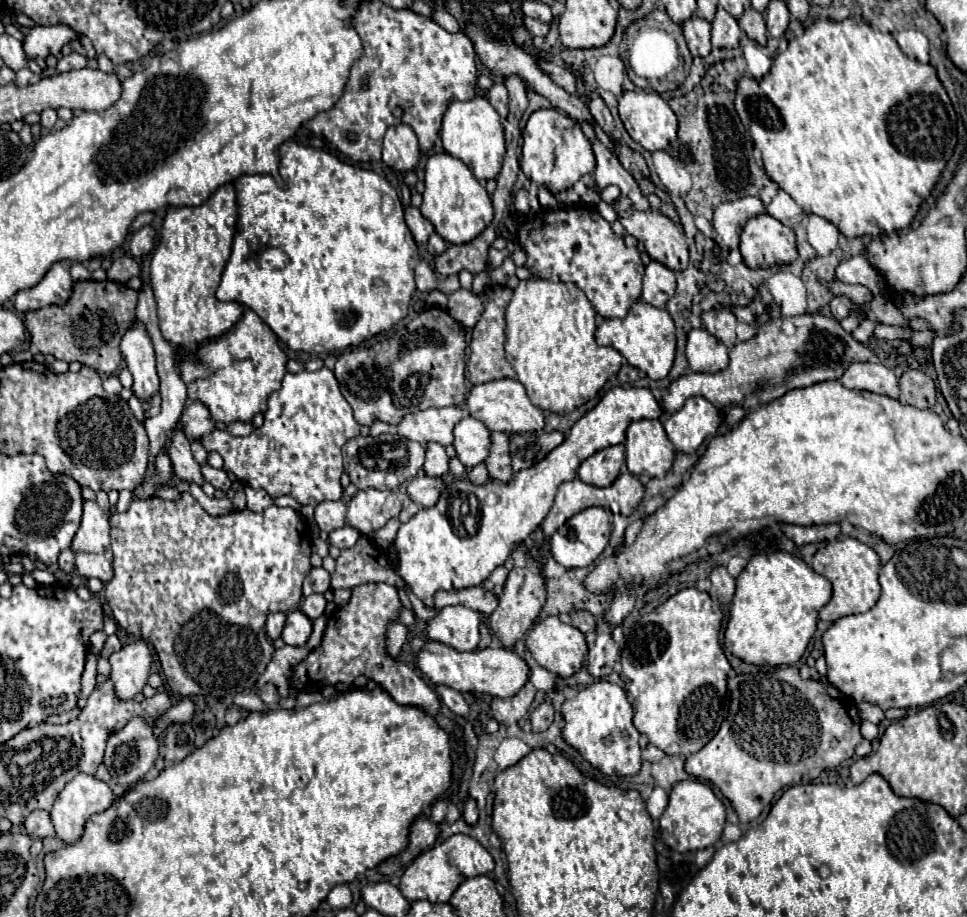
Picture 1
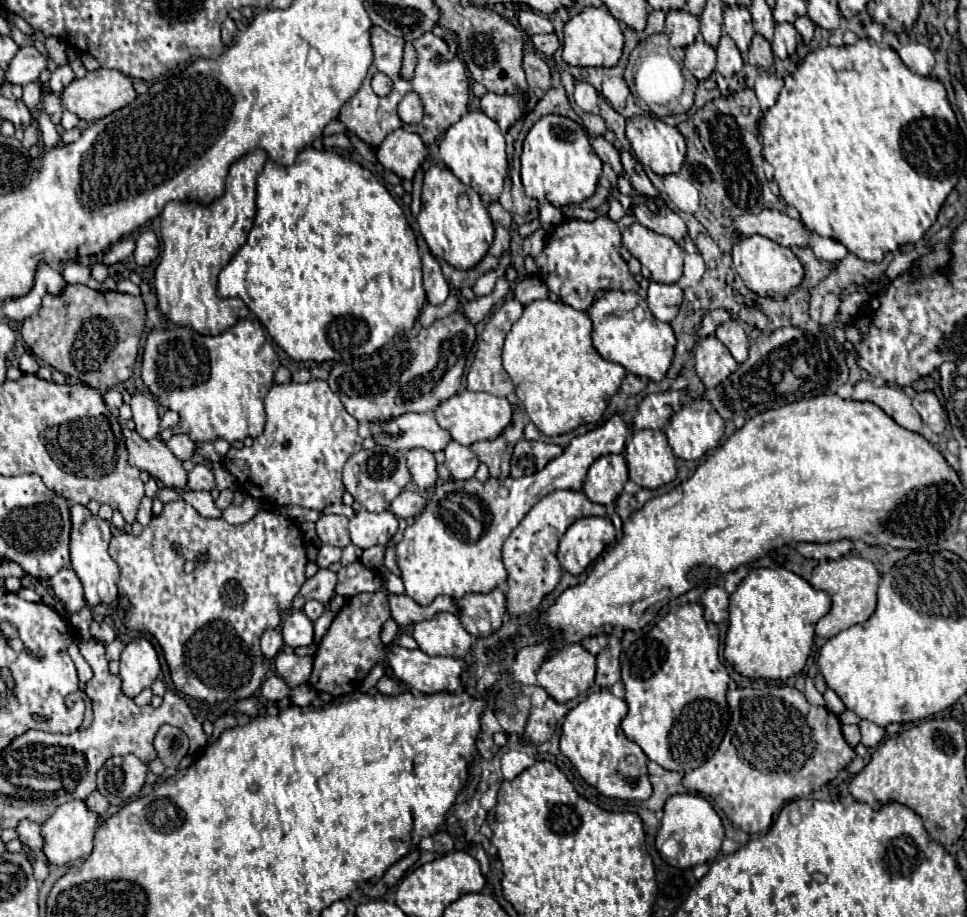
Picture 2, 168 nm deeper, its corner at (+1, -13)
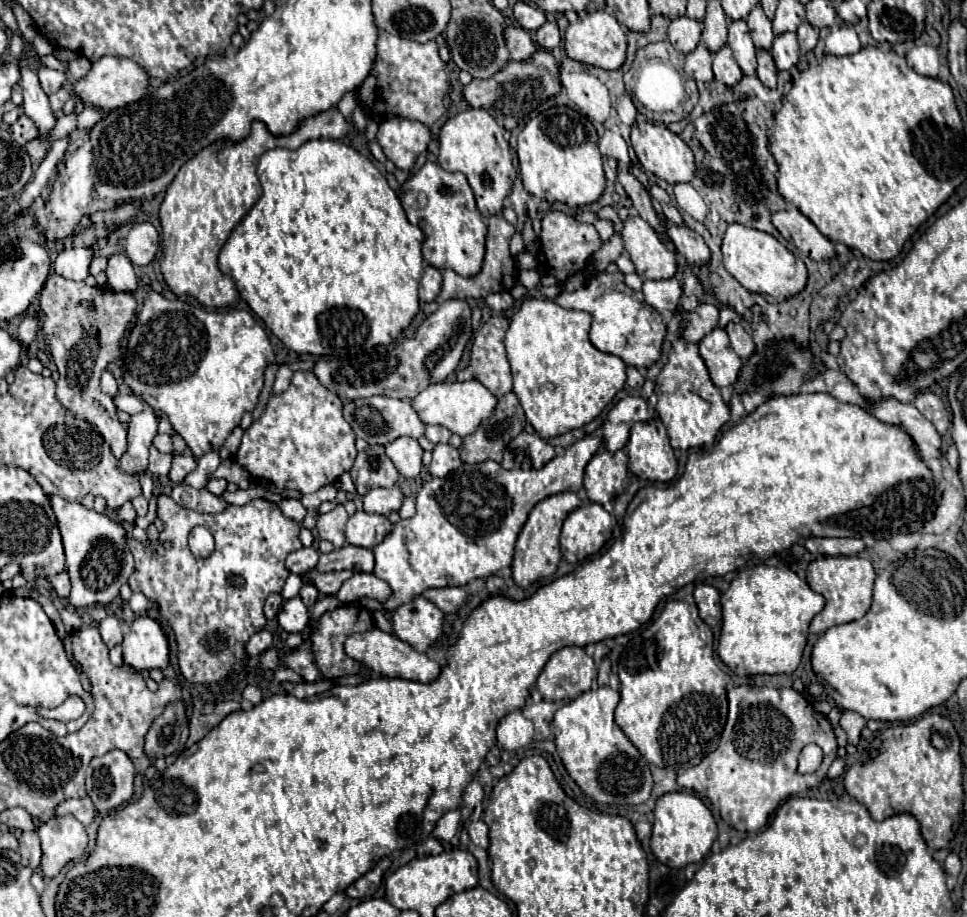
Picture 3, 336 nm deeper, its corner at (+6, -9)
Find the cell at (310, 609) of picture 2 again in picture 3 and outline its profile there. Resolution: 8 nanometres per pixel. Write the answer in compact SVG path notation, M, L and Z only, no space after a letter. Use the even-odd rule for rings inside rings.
M310 583L302 585L302 589L300 589L300 599L302 599L304 605L310 609L310 607L318 601L318 589L316 589L314 585L310 585Z

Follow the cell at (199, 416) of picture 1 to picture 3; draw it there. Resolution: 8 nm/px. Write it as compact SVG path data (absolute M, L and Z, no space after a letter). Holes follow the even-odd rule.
M158 433L158 435L154 437L154 447L156 447L160 453L172 453L172 437Z

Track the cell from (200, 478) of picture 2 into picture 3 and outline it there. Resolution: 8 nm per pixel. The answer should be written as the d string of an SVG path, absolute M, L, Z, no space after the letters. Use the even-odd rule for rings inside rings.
M190 451L184 453L184 455L180 455L180 457L174 457L172 469L170 469L170 481L176 483L176 485L178 485L178 483L184 483L186 475L192 473L194 469L196 469L196 459L192 457Z

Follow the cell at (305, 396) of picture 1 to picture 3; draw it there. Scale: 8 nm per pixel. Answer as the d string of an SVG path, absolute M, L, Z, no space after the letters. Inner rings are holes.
M296 371L290 381L290 387L280 395L272 393L260 419L254 421L248 431L244 431L236 461L250 473L254 481L268 481L274 483L278 489L296 489L306 495L318 491L320 487L336 483L340 475L350 471L356 457L354 439L356 435L352 427L342 415L340 397L328 391L312 371Z

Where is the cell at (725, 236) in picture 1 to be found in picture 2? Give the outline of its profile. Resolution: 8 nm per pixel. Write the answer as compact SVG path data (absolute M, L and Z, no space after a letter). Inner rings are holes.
M765 209L759 215L743 215L735 219L741 237L759 233L783 247L811 247L809 231L801 219L791 219L777 209Z

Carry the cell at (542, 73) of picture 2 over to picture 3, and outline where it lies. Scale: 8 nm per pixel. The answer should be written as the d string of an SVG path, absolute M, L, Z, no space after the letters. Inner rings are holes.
M508 25L504 37L506 37L508 51L510 51L510 59L526 61L526 59L530 59L536 53L536 47L534 47L534 43L530 39L530 33L524 31L522 27Z

